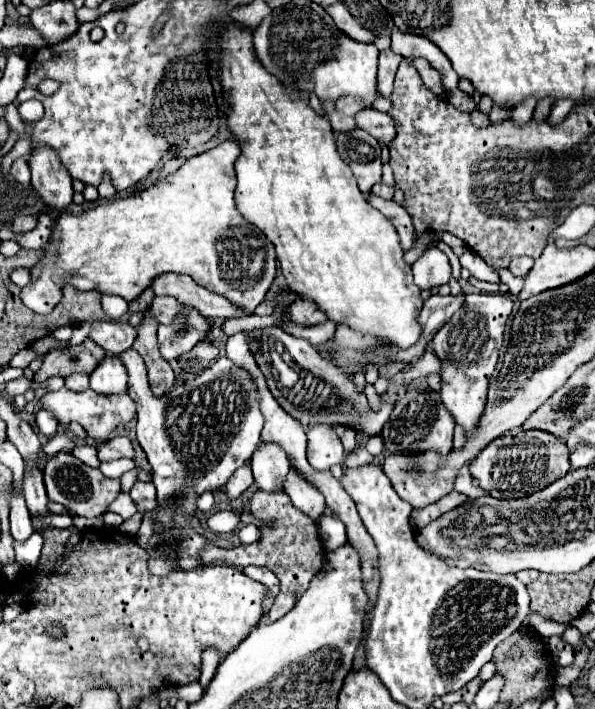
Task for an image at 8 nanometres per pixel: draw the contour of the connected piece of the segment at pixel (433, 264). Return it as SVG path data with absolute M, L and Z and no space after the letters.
M432 246L412 264L412 274L414 274L414 282L422 290L446 284L450 280L448 256L436 246Z

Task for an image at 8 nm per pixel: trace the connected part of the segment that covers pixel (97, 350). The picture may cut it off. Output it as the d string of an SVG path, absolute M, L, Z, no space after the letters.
M84 340L80 346L68 346L68 348L58 348L50 350L42 358L40 370L34 374L36 382L44 382L52 376L70 376L72 372L80 374L92 374L94 368L104 360L106 352L98 346L92 344L92 340Z

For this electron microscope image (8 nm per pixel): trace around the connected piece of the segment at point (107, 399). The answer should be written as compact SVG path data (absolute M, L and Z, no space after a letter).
M60 388L56 392L46 392L36 402L34 414L38 414L40 410L54 414L56 422L62 428L70 426L72 422L78 422L88 432L90 438L98 440L98 444L106 442L116 428L120 428L120 426L124 426L136 418L136 404L128 394L124 394L124 396L96 396L96 392L92 392L90 388L84 392L72 392L68 388Z

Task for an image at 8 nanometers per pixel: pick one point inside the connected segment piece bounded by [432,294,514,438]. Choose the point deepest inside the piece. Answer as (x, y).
(469, 345)

